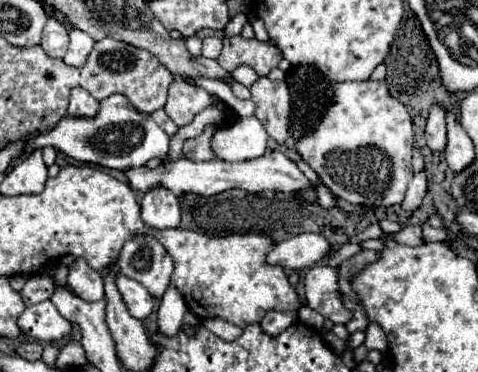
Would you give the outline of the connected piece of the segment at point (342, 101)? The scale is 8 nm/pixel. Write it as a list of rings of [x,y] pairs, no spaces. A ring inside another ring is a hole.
[[[341,82],[333,84],[333,104],[325,110],[317,130],[297,142],[303,160],[321,176],[329,192],[351,204],[365,206],[393,206],[405,198],[407,184],[413,178],[411,152],[413,152],[413,126],[407,108],[389,96],[385,82]]]

